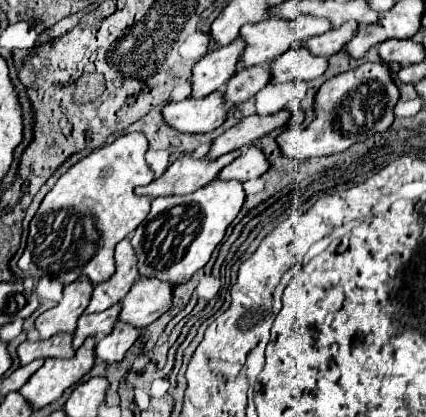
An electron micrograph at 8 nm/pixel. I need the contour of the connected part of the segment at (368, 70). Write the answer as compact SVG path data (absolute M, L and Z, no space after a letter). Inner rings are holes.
M364 63L352 71L340 73L328 79L314 97L314 121L308 127L288 127L276 143L280 153L294 159L306 161L312 157L324 157L340 153L358 141L364 141L380 131L386 131L394 121L394 105L398 101L398 87L390 79L386 63Z

